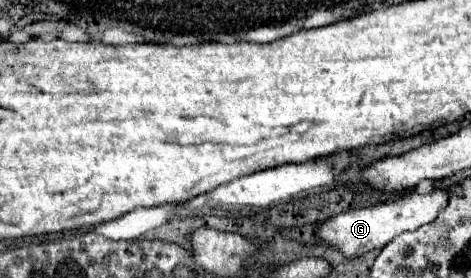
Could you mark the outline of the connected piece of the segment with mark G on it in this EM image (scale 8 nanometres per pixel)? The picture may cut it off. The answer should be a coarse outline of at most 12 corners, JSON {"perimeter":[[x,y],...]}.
{"perimeter":[[416,190],[322,222],[316,236],[344,258],[430,224],[450,190]]}

